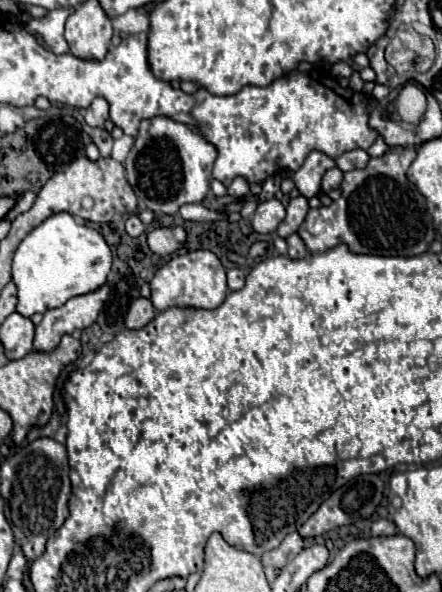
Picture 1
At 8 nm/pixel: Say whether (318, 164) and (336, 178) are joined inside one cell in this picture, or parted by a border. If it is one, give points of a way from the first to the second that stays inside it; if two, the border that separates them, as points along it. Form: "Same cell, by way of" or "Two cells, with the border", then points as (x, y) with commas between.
Two cells, with the border (321, 192), (321, 181), (324, 177), (324, 174), (328, 170), (330, 170), (330, 168), (336, 167)

